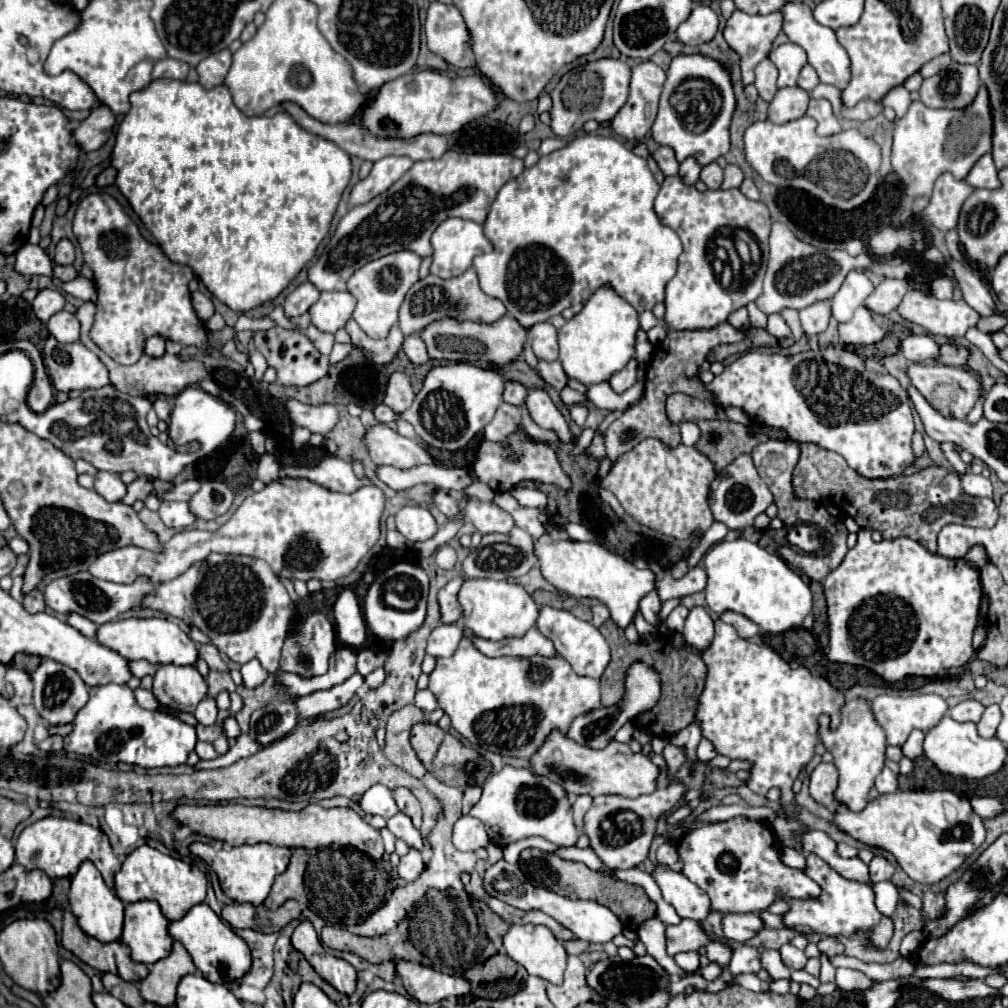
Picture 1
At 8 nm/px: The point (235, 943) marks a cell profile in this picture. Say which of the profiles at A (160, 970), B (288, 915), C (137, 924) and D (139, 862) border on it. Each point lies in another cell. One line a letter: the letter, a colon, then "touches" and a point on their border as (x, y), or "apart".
A: touches (187, 952)
B: touches (226, 921)
C: touches (168, 932)
D: touches (186, 912)

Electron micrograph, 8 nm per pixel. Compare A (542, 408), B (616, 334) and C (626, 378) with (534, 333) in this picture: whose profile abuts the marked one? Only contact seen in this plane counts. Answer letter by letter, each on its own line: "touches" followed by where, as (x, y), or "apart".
A: apart
B: touches (558, 343)
C: apart

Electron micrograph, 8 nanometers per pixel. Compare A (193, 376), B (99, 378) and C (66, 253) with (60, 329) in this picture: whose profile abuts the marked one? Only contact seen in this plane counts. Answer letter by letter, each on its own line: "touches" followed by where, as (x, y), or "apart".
A: touches (79, 322)
B: touches (64, 342)
C: apart

